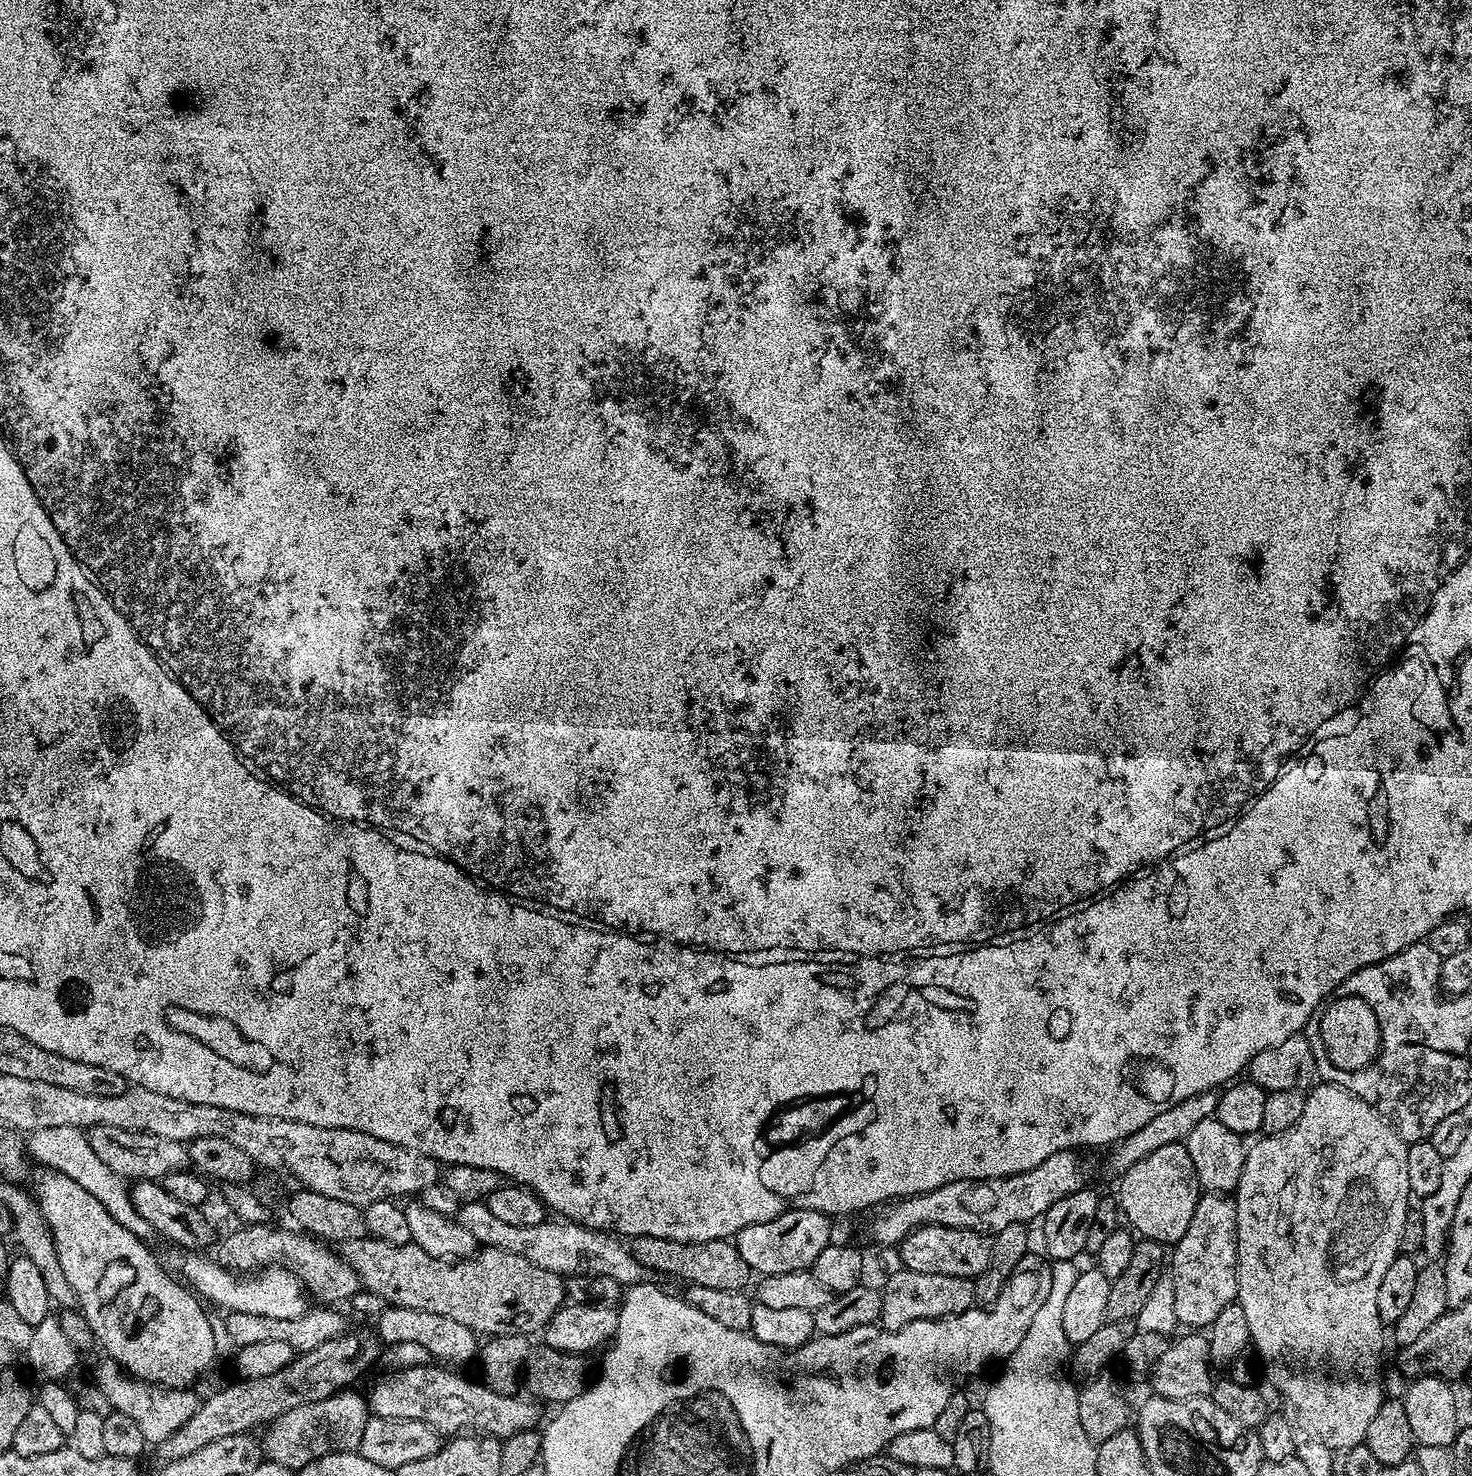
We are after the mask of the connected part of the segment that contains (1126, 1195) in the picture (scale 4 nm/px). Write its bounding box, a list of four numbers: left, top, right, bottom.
[1118,1143,1202,1246]

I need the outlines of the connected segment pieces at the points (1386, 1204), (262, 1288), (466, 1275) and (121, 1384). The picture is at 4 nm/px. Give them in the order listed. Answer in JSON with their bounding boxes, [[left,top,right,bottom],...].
[[1234,1082,1410,1450],[180,1254,310,1320],[338,1238,566,1337],[94,1358,198,1446]]

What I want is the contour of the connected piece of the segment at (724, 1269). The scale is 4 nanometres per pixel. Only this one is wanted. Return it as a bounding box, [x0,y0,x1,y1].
[630,1236,754,1292]

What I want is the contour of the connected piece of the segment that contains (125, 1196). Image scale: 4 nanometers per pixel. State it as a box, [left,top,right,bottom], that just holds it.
[26,1126,153,1239]

